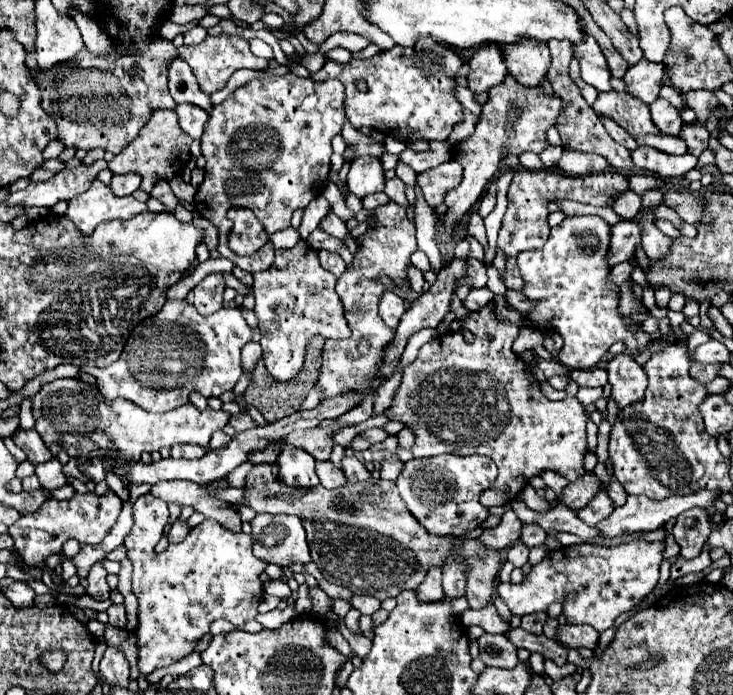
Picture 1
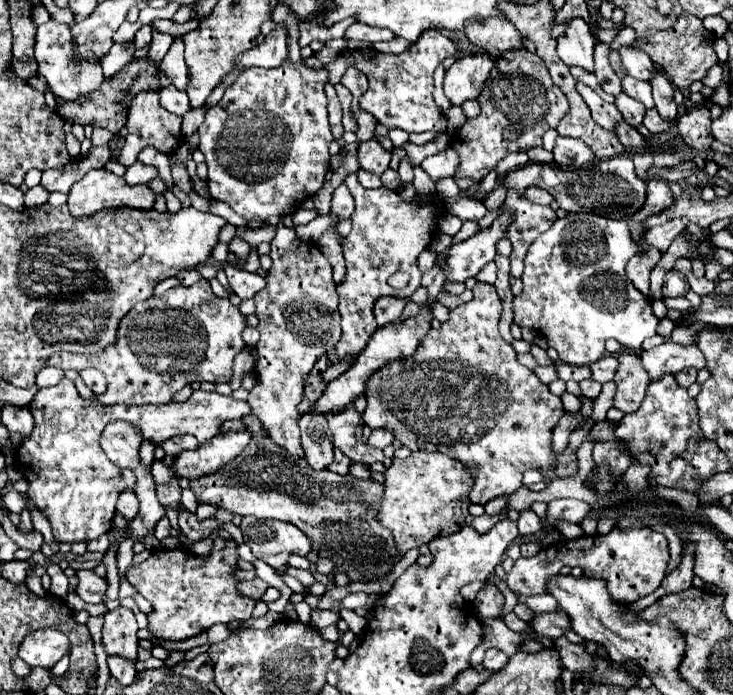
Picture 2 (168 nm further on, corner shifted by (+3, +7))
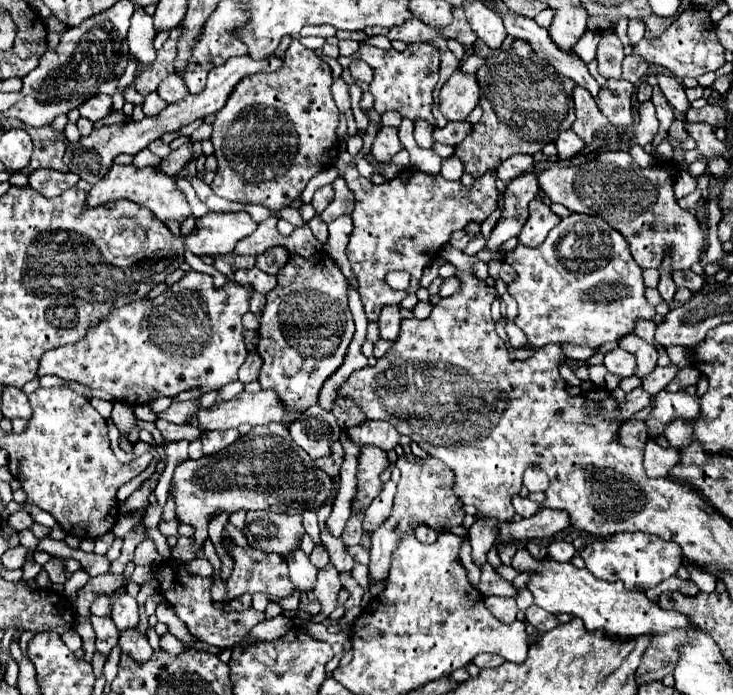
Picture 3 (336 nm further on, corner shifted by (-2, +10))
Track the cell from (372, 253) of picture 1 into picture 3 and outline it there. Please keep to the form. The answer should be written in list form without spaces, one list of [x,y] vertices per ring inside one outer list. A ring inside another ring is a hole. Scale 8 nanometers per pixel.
[[[336,162],[336,168],[356,198],[352,212],[354,230],[346,246],[346,256],[358,280],[368,322],[378,322],[378,314],[386,304],[400,304],[408,292],[418,292],[424,266],[434,260],[454,230],[462,230],[472,220],[484,222],[498,206],[496,172],[486,172],[474,182],[474,188],[466,188],[462,182],[448,182],[440,174],[432,176],[414,168],[400,172],[386,184],[372,184],[344,162]],[[390,270],[408,270],[412,274],[408,292],[392,290],[386,284],[384,278]]]

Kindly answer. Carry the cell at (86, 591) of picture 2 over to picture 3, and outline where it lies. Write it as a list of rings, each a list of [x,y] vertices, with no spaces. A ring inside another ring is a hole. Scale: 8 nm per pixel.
[[[98,594],[90,606],[90,612],[96,614],[96,616],[106,616],[110,612],[110,602],[108,602],[108,596],[106,594]]]

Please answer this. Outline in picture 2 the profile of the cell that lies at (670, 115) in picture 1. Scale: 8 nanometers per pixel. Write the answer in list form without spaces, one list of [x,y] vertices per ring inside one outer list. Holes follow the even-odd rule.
[[[647,109],[647,113],[645,113],[645,119],[643,119],[643,125],[651,131],[651,133],[665,133],[665,131],[669,131],[669,123],[665,121],[665,119],[661,119],[661,115],[657,113],[657,109]]]

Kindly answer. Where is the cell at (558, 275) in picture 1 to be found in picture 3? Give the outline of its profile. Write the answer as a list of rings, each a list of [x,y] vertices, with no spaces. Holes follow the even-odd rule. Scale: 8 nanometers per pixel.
[[[570,214],[568,218],[564,218],[556,228],[550,230],[548,238],[538,246],[538,248],[526,248],[522,244],[516,246],[514,252],[510,252],[504,262],[508,262],[516,272],[518,272],[518,278],[508,284],[508,292],[516,298],[518,302],[518,316],[516,316],[516,326],[520,330],[526,332],[528,336],[528,342],[536,348],[540,346],[546,346],[550,342],[570,342],[570,344],[580,344],[580,346],[588,346],[588,348],[600,348],[604,346],[606,342],[614,342],[614,340],[620,340],[622,336],[628,336],[628,334],[634,334],[634,328],[636,328],[636,322],[638,320],[652,320],[656,316],[656,308],[648,302],[648,298],[644,296],[644,282],[642,282],[642,268],[636,264],[636,260],[632,260],[632,254],[630,254],[630,248],[628,248],[628,240],[624,240],[624,236],[620,236],[620,232],[616,232],[614,228],[610,228],[606,222],[602,220],[590,220],[586,214]]]

